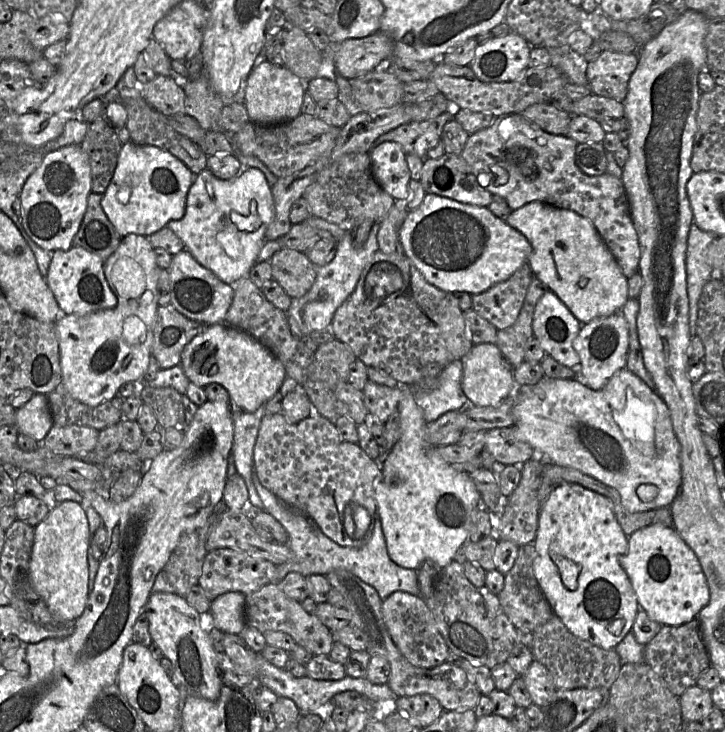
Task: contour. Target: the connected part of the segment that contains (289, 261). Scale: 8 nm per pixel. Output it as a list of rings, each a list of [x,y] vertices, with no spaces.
[[[281,248],[270,259],[272,278],[292,298],[304,296],[315,282],[318,268],[305,252]]]

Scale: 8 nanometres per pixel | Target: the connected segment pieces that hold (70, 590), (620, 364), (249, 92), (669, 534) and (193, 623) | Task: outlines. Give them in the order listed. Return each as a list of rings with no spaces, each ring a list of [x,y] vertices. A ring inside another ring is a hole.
[[[75,501],[58,503],[34,527],[31,576],[52,615],[62,622],[75,622],[85,610],[90,594],[88,552],[91,537],[86,512],[81,503]]]
[[[615,313],[582,324],[573,348],[579,356],[580,374],[586,380],[586,386],[594,391],[603,389],[619,370],[625,368],[629,348],[626,320],[621,313]]]
[[[260,57],[244,86],[244,104],[251,121],[274,125],[290,121],[302,114],[307,81],[302,80],[285,66],[277,66]]]
[[[653,523],[633,532],[628,536],[628,549],[620,557],[620,564],[628,575],[640,609],[661,625],[678,626],[697,619],[699,612],[709,603],[709,586],[701,564],[672,526]]]
[[[163,592],[151,593],[145,611],[153,642],[161,648],[164,656],[173,665],[173,683],[183,686],[189,695],[216,700],[221,691],[222,672],[210,635],[201,628],[201,614],[191,607],[185,598]]]

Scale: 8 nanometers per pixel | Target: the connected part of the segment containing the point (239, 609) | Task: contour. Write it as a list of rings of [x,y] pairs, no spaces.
[[[227,592],[212,601],[209,613],[214,627],[224,633],[240,636],[247,627],[245,622],[246,595],[241,592]]]

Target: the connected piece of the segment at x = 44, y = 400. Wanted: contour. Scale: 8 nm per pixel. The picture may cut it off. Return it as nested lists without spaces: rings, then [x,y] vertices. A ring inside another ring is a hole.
[[[34,394],[16,410],[13,426],[19,433],[28,435],[40,443],[53,426],[47,394]]]

